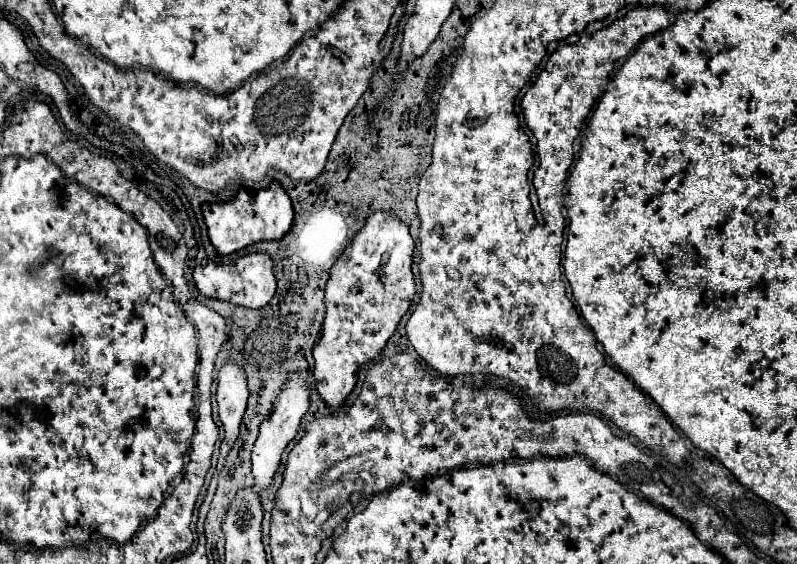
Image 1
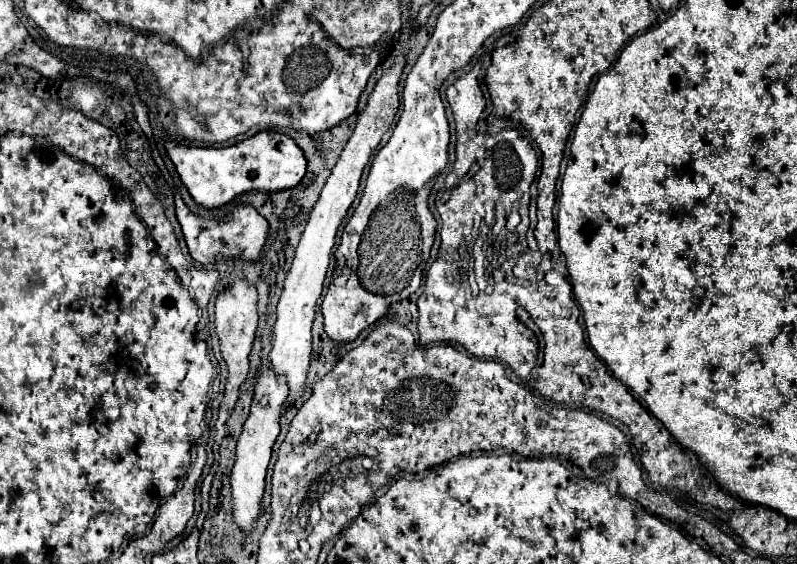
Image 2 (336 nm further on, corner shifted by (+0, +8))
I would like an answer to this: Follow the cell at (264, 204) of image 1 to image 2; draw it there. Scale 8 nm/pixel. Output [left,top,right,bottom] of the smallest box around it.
[167,131,305,209]

